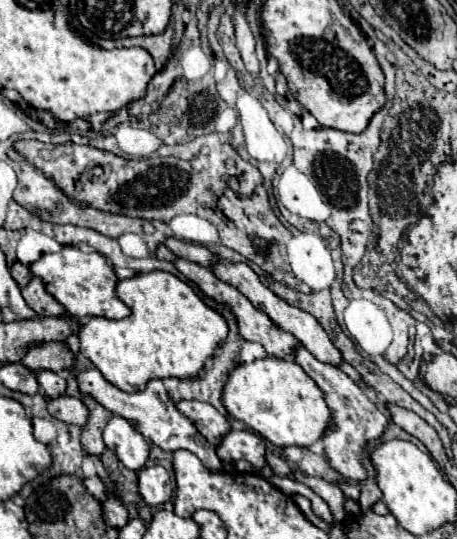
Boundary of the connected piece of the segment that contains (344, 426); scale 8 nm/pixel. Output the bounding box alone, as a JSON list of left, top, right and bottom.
[294,346,388,482]

